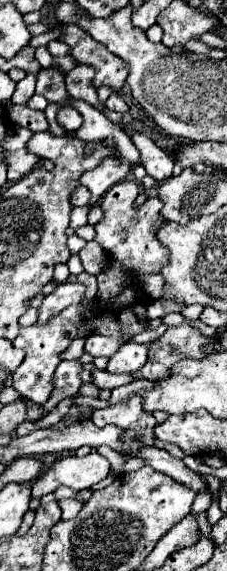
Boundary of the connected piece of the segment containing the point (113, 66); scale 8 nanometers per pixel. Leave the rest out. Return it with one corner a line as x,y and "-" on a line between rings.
61,25
61,29
63,33
59,39
71,47
75,61
93,65
97,69
93,85
109,85
113,91
119,91
127,79
127,63
119,61
119,57
107,51
85,29
79,29
79,25

